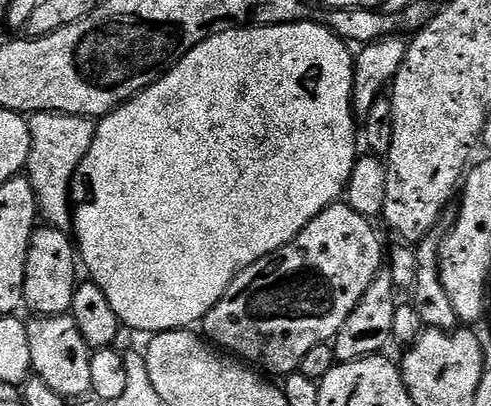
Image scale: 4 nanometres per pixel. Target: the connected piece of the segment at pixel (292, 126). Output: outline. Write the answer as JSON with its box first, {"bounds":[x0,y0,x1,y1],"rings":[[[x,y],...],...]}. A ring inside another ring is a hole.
{"bounds":[72,20,358,336],"rings":[[[316,20],[282,24],[281,26],[241,26],[222,30],[218,34],[211,34],[206,40],[202,40],[202,44],[198,44],[193,50],[186,52],[186,56],[182,56],[179,62],[168,73],[163,74],[158,81],[150,84],[150,88],[146,88],[138,96],[131,98],[129,102],[123,102],[114,112],[110,112],[105,118],[96,122],[94,144],[90,144],[90,152],[86,154],[80,167],[76,169],[74,198],[79,205],[75,207],[72,215],[72,230],[74,231],[74,245],[78,251],[79,261],[82,263],[83,269],[84,266],[88,269],[87,277],[94,284],[98,284],[98,288],[102,288],[102,293],[105,294],[106,300],[110,300],[114,312],[118,312],[121,327],[133,332],[141,330],[144,336],[151,336],[153,334],[164,334],[168,330],[187,330],[195,327],[195,322],[196,325],[203,323],[204,317],[212,311],[214,304],[218,304],[218,300],[222,300],[226,288],[230,288],[230,284],[243,270],[250,268],[250,264],[278,252],[278,248],[290,244],[290,240],[294,240],[294,236],[298,236],[298,232],[302,232],[302,228],[306,228],[306,224],[310,224],[310,220],[314,220],[314,216],[318,216],[327,206],[332,206],[345,197],[348,181],[354,172],[354,164],[358,157],[358,151],[356,151],[358,115],[352,108],[356,64],[353,51],[350,52],[348,49],[350,49],[349,43],[343,42],[333,30],[326,29]]]}

